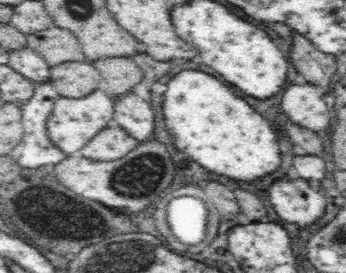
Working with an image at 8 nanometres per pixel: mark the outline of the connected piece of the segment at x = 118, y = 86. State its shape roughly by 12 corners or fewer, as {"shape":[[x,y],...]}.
{"shape":[[132,58],[93,61],[103,91],[111,97],[131,91],[143,79]]}

